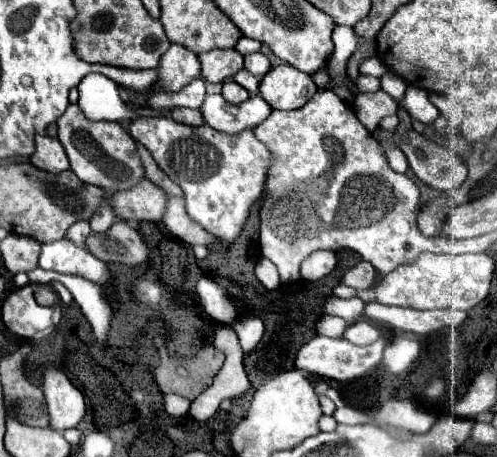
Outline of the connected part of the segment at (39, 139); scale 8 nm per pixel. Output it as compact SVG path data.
M37 135L35 137L35 153L31 155L31 163L47 173L61 173L69 169L67 153L59 139L51 139L47 135Z

